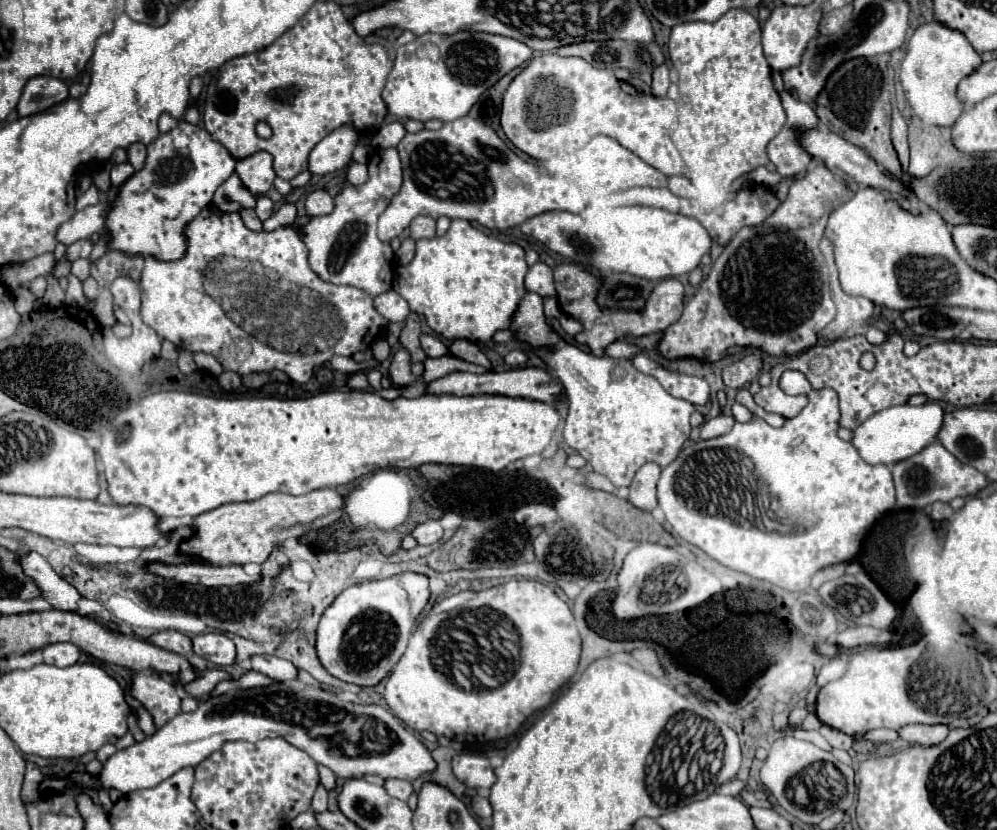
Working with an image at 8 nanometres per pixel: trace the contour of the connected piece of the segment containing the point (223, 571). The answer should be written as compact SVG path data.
M145 564L149 574L183 582L183 584L203 584L203 586L237 586L261 582L261 574L247 574L243 566L209 566L209 564Z

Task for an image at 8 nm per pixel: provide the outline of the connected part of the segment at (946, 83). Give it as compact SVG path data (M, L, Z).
M931 22L919 26L911 36L899 78L913 112L925 124L953 126L965 108L965 104L957 96L957 84L979 66L981 56L973 50L973 46L961 32L949 30L939 22Z

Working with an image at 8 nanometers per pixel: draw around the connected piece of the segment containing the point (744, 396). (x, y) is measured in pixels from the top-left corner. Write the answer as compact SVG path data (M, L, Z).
M741 388L741 390L737 390L737 396L735 396L735 400L737 402L741 402L743 406L747 406L755 416L759 416L759 418L763 418L765 416L765 410L763 408L759 408L755 402L753 402L753 396L751 396L751 392L747 390L747 388Z

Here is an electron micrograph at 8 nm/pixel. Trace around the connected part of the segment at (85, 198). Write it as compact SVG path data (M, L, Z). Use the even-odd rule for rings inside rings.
M91 184L89 190L83 192L83 194L77 198L75 208L77 208L77 210L83 210L85 206L89 206L89 204L97 204L97 202L99 202L99 190L95 188L95 184Z

